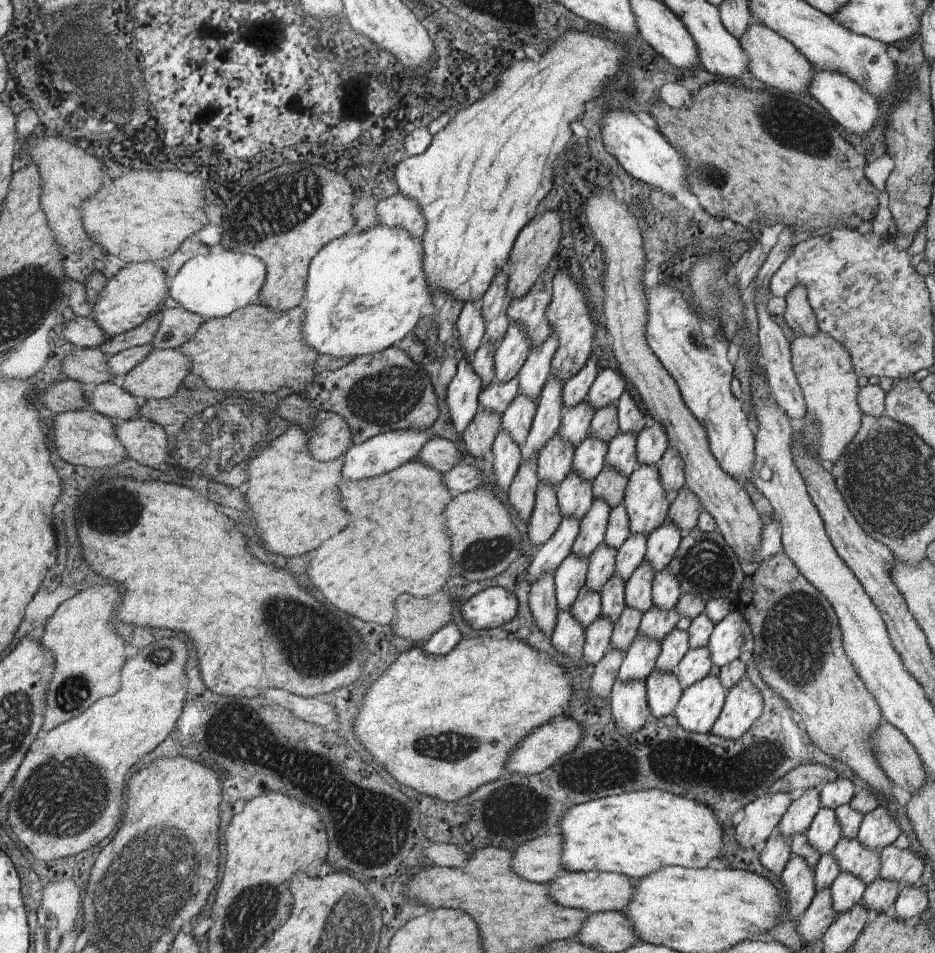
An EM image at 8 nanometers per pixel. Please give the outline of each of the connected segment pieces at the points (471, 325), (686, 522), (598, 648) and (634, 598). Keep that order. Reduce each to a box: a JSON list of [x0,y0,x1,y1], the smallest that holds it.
[[456,300,486,358],[668,486,703,536],[582,616,613,664],[625,562,656,614]]

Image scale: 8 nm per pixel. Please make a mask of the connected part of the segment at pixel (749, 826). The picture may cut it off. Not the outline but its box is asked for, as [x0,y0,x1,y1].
[735,792,792,848]

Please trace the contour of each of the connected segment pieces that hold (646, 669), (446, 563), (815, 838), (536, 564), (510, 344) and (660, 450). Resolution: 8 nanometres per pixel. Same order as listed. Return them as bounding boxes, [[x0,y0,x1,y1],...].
[[618,634,661,682],[306,461,454,626],[805,806,842,855],[525,517,580,584],[493,323,531,382],[635,423,669,466]]

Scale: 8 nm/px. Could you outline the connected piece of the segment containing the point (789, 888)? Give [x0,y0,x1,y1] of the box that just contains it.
[781,856,816,921]

